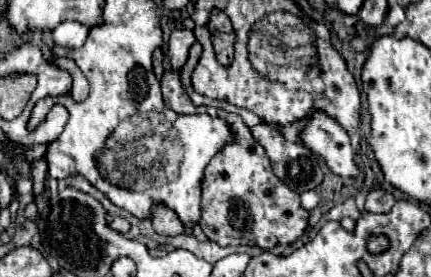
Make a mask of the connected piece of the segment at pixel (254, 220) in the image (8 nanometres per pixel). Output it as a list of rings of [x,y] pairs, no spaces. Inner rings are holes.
[[[169,70],[161,78],[161,90],[165,106],[177,114],[199,114],[207,112],[211,116],[221,116],[229,120],[233,130],[237,132],[237,142],[225,148],[219,156],[215,156],[203,178],[203,194],[201,194],[201,228],[205,236],[219,246],[229,244],[255,244],[263,250],[271,250],[277,244],[293,244],[307,228],[309,212],[301,208],[299,194],[289,190],[271,170],[269,156],[261,148],[261,144],[253,138],[251,128],[243,122],[239,114],[231,114],[213,106],[195,106],[185,88],[181,86],[179,72]]]

